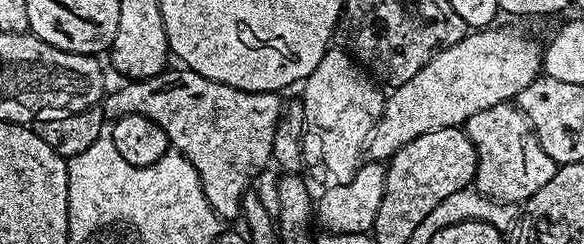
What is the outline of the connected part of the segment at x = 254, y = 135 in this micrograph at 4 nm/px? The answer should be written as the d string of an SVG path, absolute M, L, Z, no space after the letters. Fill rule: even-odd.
M171 66L153 78L132 80L116 92L106 93L101 107L104 117L111 122L129 114L141 114L157 122L165 130L168 145L199 172L201 190L205 190L209 206L213 206L220 221L227 222L240 219L242 198L252 187L251 179L272 163L275 123L285 107L279 99L274 92L237 90L213 82L192 68Z

